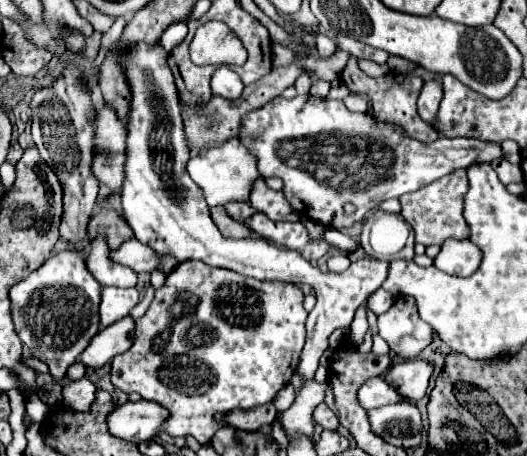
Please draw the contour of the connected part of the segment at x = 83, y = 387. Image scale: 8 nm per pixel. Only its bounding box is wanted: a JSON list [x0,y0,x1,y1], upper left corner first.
[63,378,95,412]

